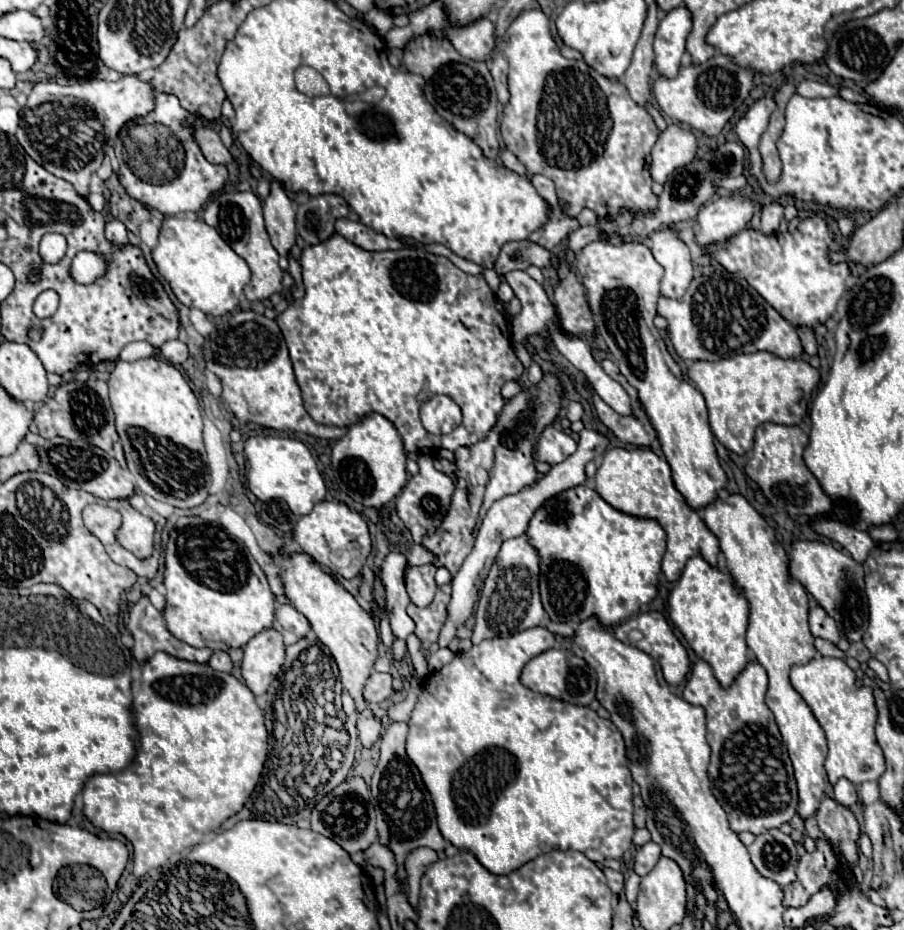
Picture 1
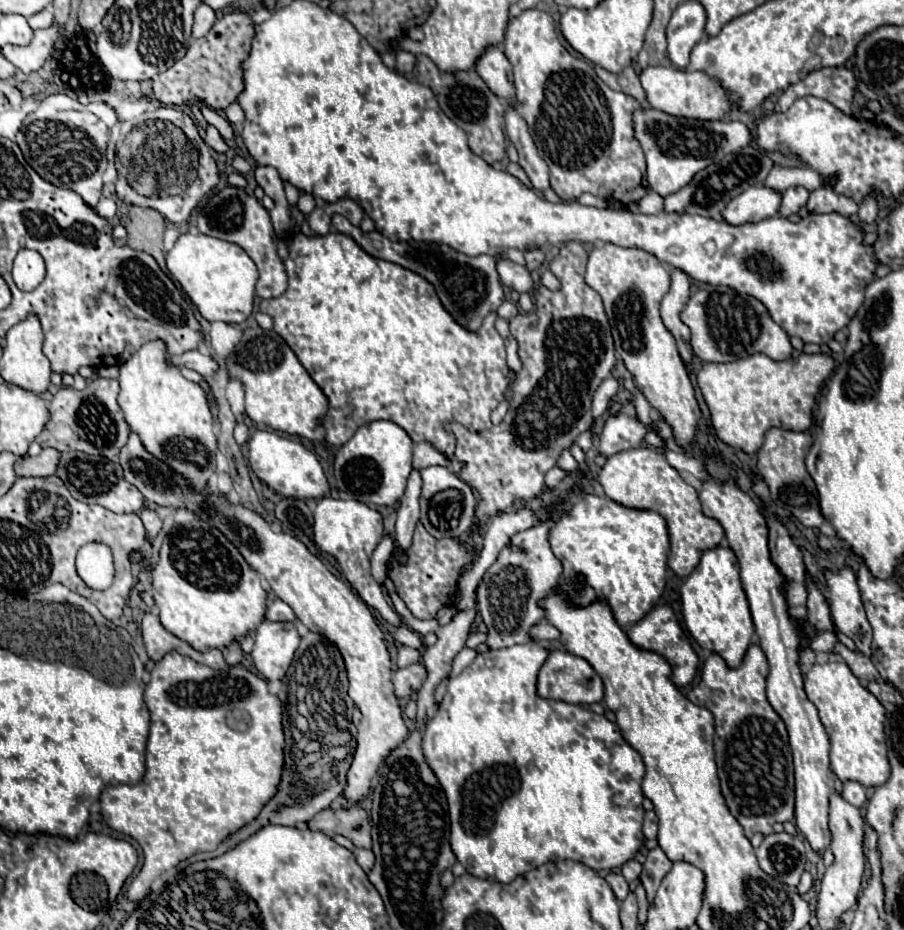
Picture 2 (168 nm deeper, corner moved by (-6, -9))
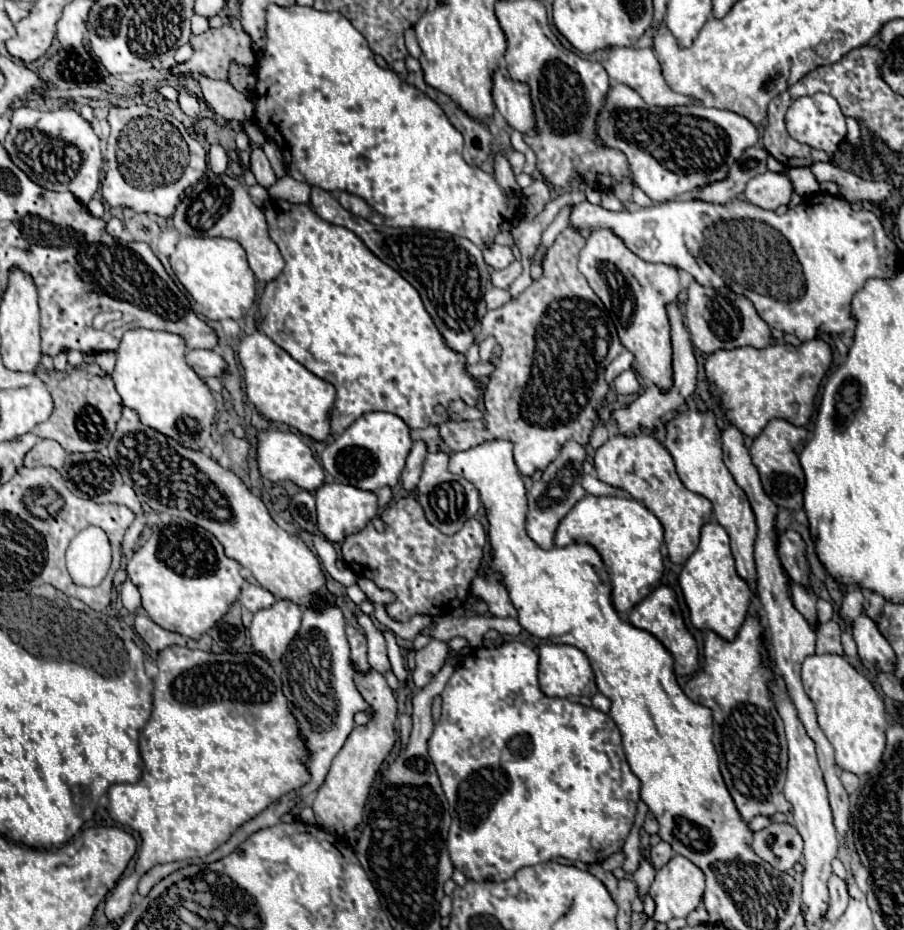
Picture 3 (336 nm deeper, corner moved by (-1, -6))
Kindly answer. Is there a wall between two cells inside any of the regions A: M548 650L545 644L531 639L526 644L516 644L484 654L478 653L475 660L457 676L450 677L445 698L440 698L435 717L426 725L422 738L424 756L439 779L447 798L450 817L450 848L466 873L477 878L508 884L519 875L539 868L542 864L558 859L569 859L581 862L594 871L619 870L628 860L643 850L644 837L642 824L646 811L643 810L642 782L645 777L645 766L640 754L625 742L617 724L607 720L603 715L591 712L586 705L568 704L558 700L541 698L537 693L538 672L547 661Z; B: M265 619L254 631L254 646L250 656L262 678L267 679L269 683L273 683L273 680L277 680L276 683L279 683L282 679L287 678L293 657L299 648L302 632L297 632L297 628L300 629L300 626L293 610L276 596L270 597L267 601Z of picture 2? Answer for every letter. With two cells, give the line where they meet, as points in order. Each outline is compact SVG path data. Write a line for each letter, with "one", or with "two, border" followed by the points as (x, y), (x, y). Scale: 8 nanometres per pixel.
A: one
B: two, border (266, 619), (272, 621), (293, 621), (297, 624)

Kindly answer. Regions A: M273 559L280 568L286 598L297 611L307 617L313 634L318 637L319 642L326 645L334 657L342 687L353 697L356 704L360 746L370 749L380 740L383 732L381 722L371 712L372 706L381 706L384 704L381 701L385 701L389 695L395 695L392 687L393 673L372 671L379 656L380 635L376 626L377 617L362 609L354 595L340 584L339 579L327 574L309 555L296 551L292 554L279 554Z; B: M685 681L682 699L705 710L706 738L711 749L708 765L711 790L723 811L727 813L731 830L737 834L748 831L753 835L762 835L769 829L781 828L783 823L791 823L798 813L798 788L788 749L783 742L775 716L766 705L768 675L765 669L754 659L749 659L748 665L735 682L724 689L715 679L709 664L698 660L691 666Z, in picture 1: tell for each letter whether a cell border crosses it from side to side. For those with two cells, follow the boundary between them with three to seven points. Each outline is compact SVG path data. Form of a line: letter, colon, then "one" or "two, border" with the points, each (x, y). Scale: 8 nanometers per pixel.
A: two, border (372, 671), (363, 684), (363, 697), (371, 706)
B: one

